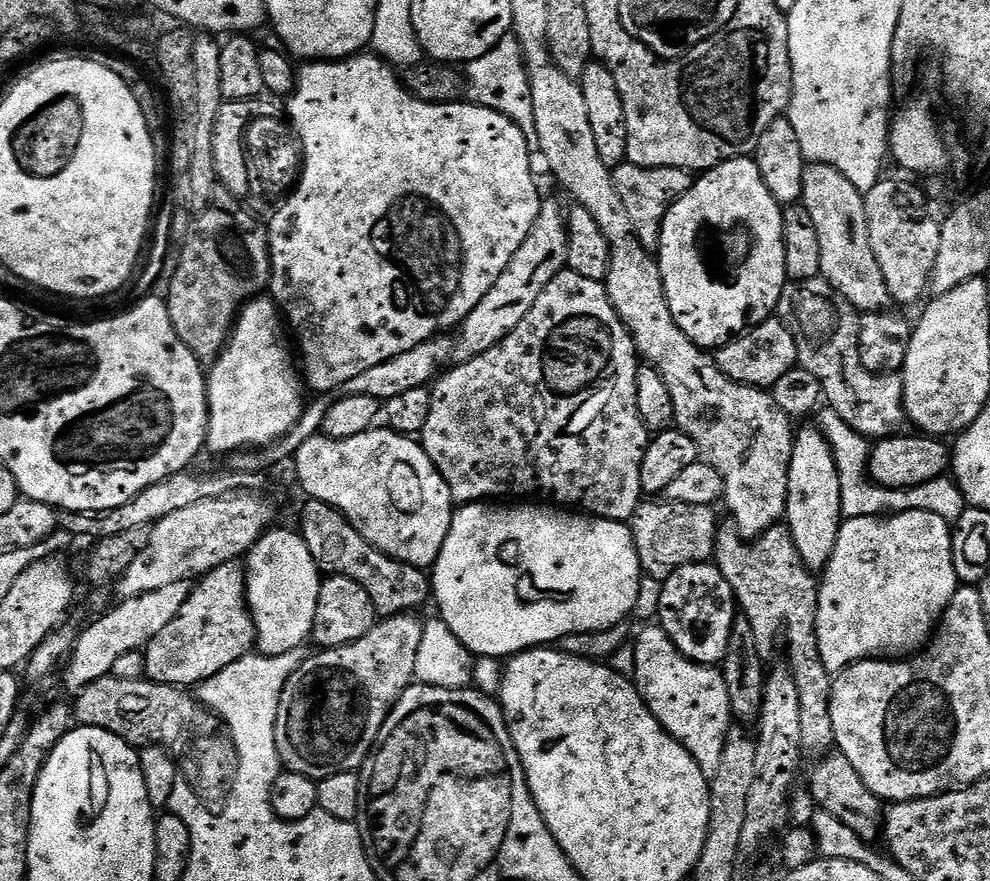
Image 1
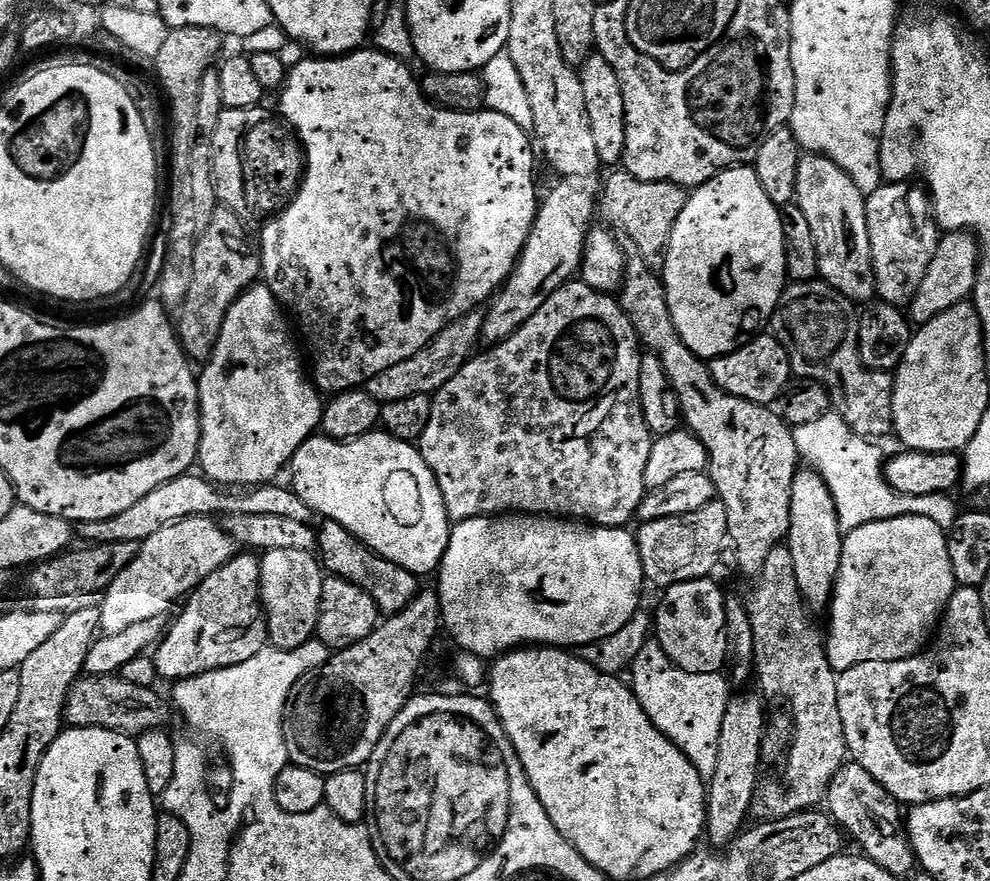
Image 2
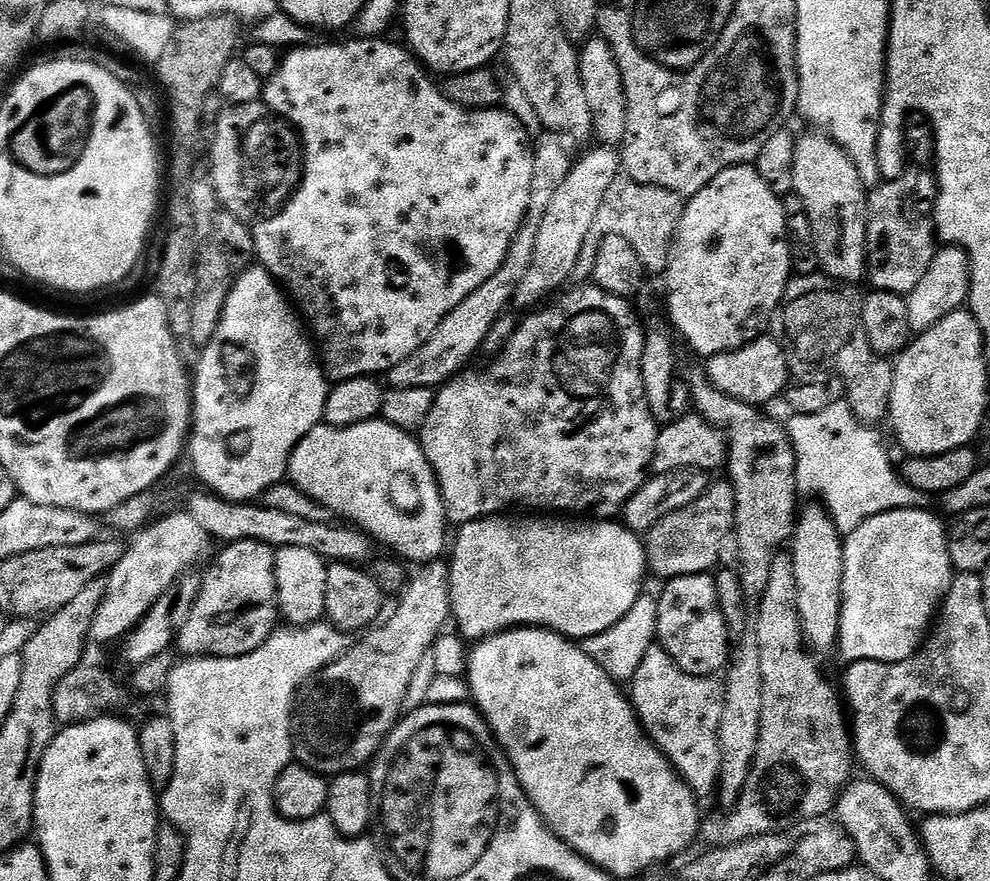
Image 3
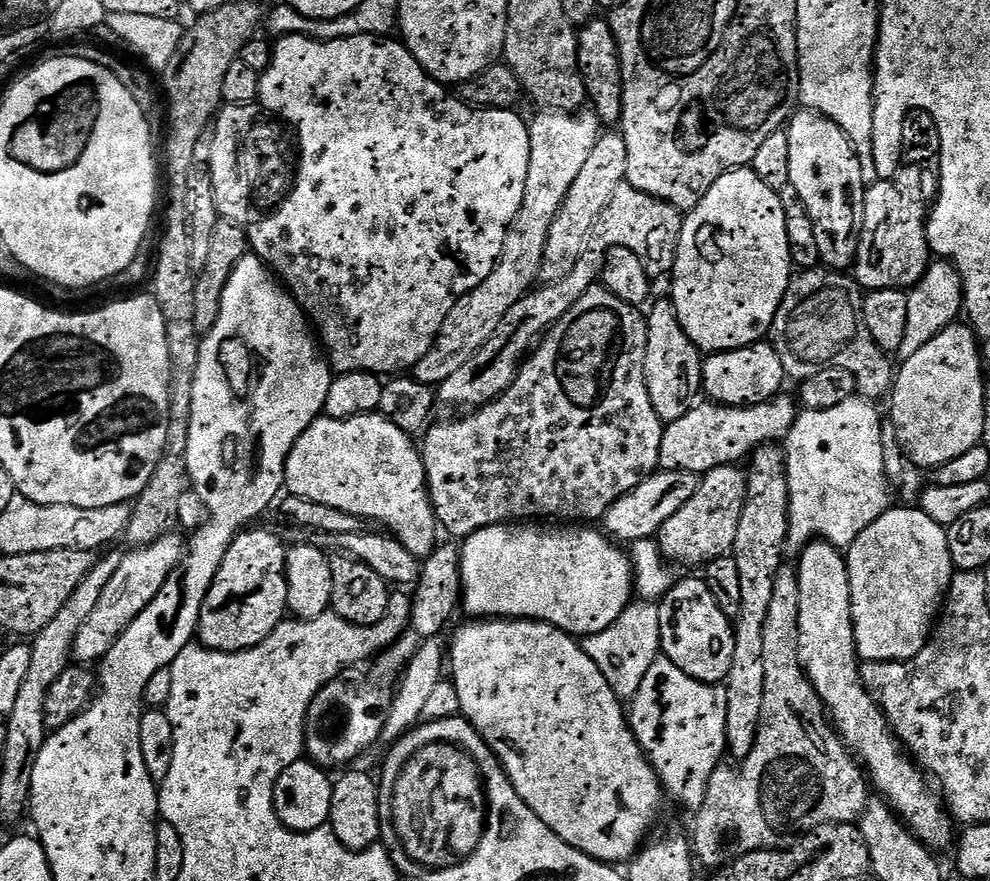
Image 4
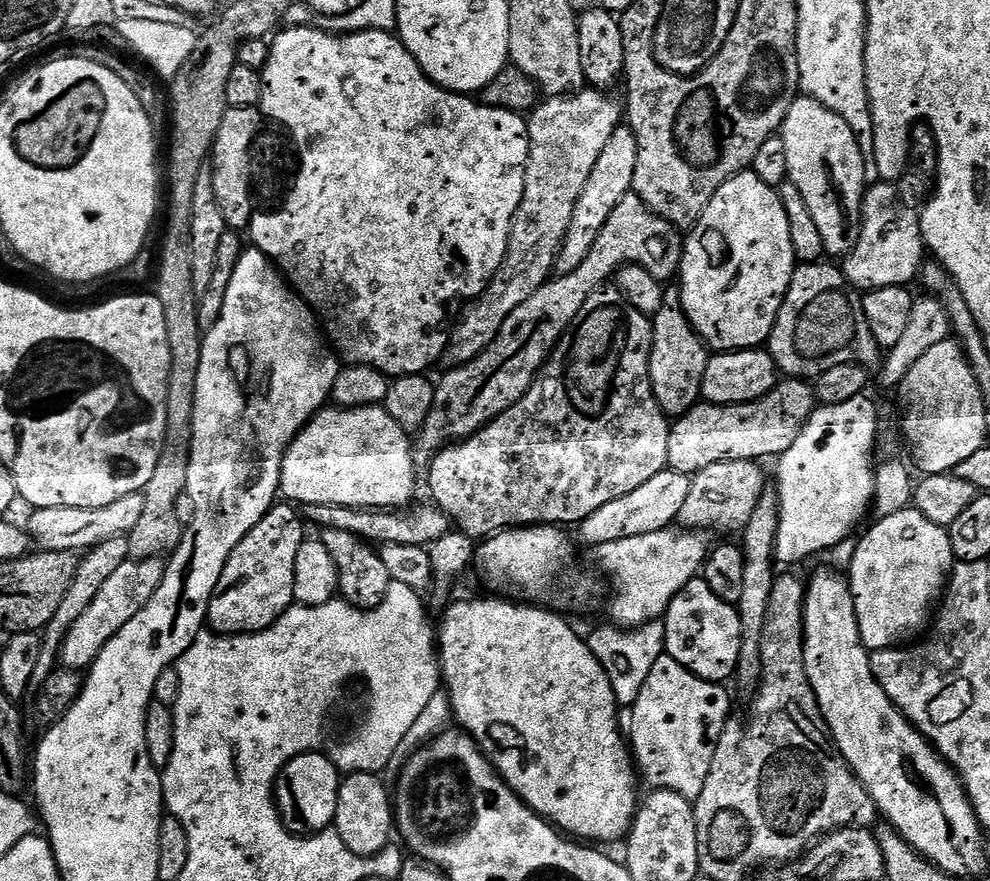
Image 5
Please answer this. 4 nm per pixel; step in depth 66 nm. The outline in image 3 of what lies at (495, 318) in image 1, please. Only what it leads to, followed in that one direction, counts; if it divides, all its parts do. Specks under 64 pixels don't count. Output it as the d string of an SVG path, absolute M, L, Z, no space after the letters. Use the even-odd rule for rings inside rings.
M596 146L593 152L586 153L581 160L579 157L573 163L570 174L566 174L566 182L562 182L562 186L558 186L558 190L554 192L554 198L550 200L550 206L539 224L538 238L534 242L532 265L530 270L526 270L526 278L522 278L522 282L516 288L515 307L528 308L524 310L535 309L537 306L543 305L553 294L559 293L569 283L568 279L570 281L573 279L578 266L578 258L584 254L584 245L588 243L588 235L594 226L594 214L598 214L598 206L602 206L602 198L605 196L606 190L610 190L610 182L614 182L621 172L621 153L612 146Z

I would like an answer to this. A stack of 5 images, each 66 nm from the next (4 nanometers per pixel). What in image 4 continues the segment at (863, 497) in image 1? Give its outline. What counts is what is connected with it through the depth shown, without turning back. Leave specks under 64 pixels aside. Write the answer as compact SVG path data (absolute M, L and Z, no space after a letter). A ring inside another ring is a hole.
M857 394L846 398L846 402L842 402L838 406L830 406L830 410L814 410L813 412L804 410L797 415L794 426L788 431L786 437L786 459L788 461L788 542L786 548L789 553L799 553L806 545L811 544L817 538L832 543L835 548L846 550L856 541L858 534L862 530L866 530L866 526L873 524L883 512L887 512L893 503L892 496L888 493L890 481L884 470L885 437L880 436L878 429L871 428L871 424L876 424L880 420L880 412L876 408L879 407L873 401L866 400L863 396Z

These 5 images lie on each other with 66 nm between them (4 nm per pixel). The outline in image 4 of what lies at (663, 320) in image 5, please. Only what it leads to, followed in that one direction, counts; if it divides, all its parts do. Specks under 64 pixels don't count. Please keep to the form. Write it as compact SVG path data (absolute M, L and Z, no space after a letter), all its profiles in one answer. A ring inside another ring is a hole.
M671 298L660 300L652 309L647 309L646 319L646 390L650 390L650 402L654 402L654 414L664 425L678 422L678 418L690 414L701 403L704 391L705 357L694 342L682 330L678 314Z

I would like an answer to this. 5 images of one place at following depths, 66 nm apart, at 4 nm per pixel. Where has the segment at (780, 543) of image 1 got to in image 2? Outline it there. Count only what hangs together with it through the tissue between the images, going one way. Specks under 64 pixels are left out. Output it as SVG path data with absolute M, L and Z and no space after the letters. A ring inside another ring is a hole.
M786 546L770 550L770 556L766 558L757 580L760 581L757 582L752 597L749 595L746 600L750 626L754 626L754 676L758 684L760 680L759 691L765 697L773 696L776 700L788 703L786 708L796 731L792 747L786 753L788 765L785 766L784 773L777 780L765 779L762 786L756 789L756 800L752 803L755 819L771 822L819 809L825 803L830 782L838 774L838 770L844 767L849 755L846 734L842 732L842 714L838 714L838 674L830 666L825 633L821 629L819 632L815 622L808 617L810 609L804 603L804 596L798 588L794 558Z

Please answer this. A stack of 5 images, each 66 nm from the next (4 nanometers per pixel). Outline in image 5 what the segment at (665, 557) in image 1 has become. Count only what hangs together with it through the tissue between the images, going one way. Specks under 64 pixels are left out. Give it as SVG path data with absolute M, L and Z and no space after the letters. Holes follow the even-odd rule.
M720 460L714 466L706 466L692 476L690 494L682 505L678 520L688 530L713 530L743 533L750 522L750 514L758 506L766 491L764 472L755 460Z

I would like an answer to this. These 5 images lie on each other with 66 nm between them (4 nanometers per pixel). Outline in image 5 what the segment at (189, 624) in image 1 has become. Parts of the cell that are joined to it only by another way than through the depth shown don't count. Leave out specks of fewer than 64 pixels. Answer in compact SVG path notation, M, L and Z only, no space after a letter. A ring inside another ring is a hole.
M277 502L272 509L238 542L238 546L230 554L226 562L226 570L222 570L222 578L218 578L218 586L208 607L207 627L222 636L243 636L254 632L265 632L276 623L282 613L293 607L294 564L298 558L298 550L302 550L306 539L306 521L291 503Z

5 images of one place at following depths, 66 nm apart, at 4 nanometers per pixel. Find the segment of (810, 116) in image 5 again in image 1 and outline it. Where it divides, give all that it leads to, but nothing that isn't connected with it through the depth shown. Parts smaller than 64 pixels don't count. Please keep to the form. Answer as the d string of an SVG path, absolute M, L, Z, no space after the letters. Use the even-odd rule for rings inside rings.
M808 164L804 169L804 208L810 210L810 218L814 218L814 227L818 229L818 243L822 245L822 270L820 276L846 302L856 307L856 311L882 312L893 307L894 301L890 290L886 286L886 278L882 278L882 270L878 266L878 258L874 258L874 250L870 250L870 230L868 229L868 215L864 205L865 193L859 192L854 182L848 181L834 166L825 164Z

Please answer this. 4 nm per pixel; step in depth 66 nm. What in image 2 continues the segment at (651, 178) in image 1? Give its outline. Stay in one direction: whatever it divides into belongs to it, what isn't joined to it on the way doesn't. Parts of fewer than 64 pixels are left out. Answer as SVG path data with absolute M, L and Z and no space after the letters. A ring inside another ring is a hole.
M612 170L608 174L608 181L602 184L602 195L598 200L602 216L604 212L606 219L613 220L628 234L636 243L635 251L653 270L663 269L670 234L674 230L674 222L678 222L678 214L682 214L686 206L689 189L670 182L644 182L623 170Z

